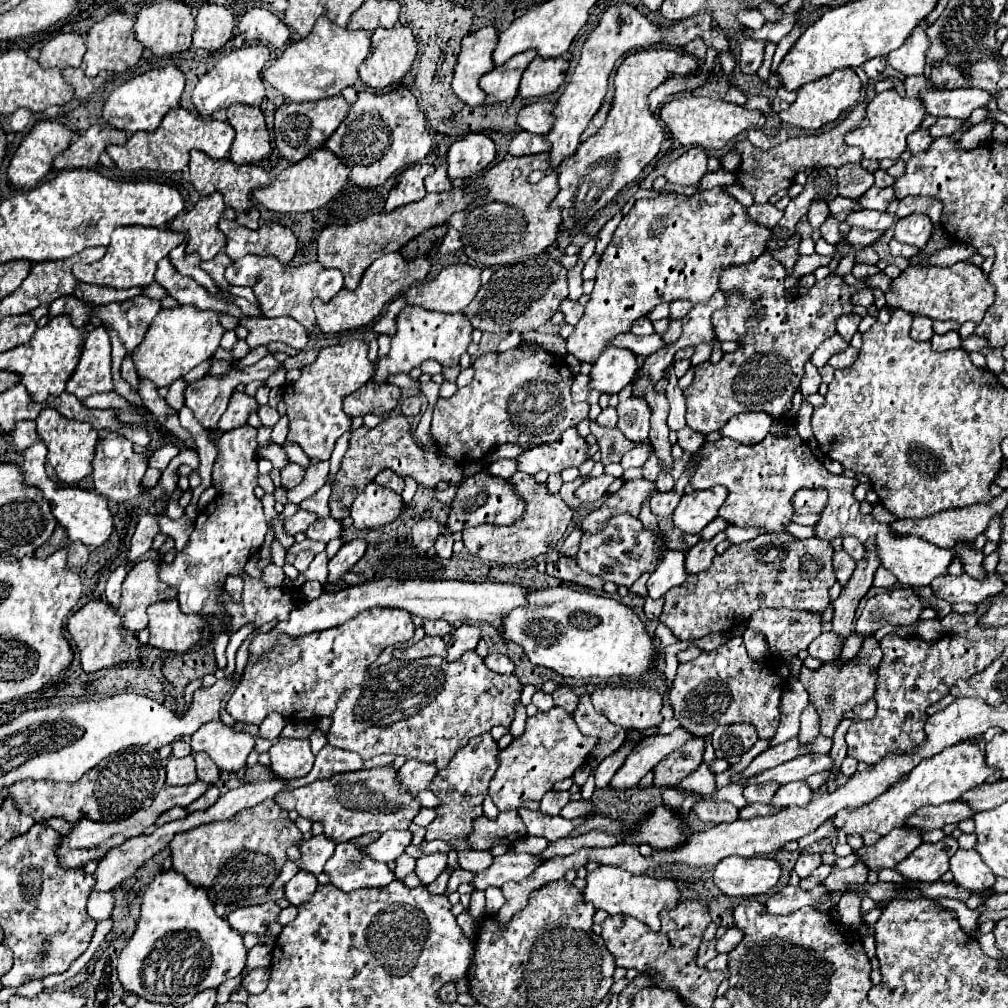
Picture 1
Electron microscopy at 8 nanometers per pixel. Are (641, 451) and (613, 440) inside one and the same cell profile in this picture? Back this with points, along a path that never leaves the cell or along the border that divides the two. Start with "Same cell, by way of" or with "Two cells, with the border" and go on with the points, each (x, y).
Two cells, with the border (620, 462), (621, 458), (623, 457), (623, 454), (626, 454), (629, 450), (632, 450), (636, 446), (636, 444)

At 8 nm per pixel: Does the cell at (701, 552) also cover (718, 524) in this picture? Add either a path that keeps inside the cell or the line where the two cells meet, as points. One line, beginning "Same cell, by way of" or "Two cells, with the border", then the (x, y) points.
Two cells, with the border (702, 539), (711, 540), (711, 538), (714, 538), (719, 532), (725, 531)

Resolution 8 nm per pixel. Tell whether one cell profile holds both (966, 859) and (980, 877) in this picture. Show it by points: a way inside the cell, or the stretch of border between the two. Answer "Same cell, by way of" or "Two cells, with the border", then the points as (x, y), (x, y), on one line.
Same cell, by way of (971, 868)

